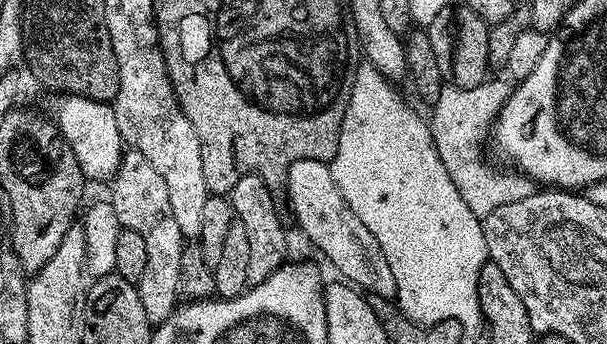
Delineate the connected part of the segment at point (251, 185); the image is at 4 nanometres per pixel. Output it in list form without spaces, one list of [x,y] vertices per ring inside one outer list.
[[[242,173],[235,181],[235,185],[227,192],[229,204],[233,206],[234,216],[243,221],[246,227],[246,238],[250,267],[247,269],[247,279],[250,286],[261,284],[271,273],[278,270],[286,262],[287,237],[281,227],[281,215],[277,212],[277,203],[273,200],[270,184],[260,175]]]

